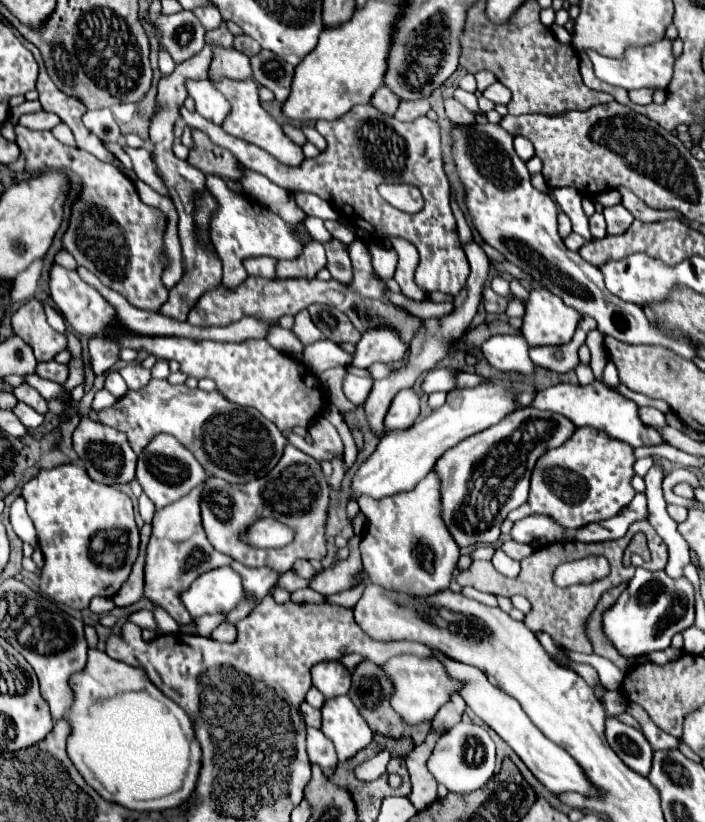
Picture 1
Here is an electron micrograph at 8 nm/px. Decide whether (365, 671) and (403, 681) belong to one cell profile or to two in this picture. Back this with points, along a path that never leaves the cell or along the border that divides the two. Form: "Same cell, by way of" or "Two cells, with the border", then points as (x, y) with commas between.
Two cells, with the border (383, 665), (385, 675), (389, 676), (393, 684), (393, 696), (391, 697), (393, 711), (396, 711), (397, 715), (400, 715), (401, 719), (405, 721)

